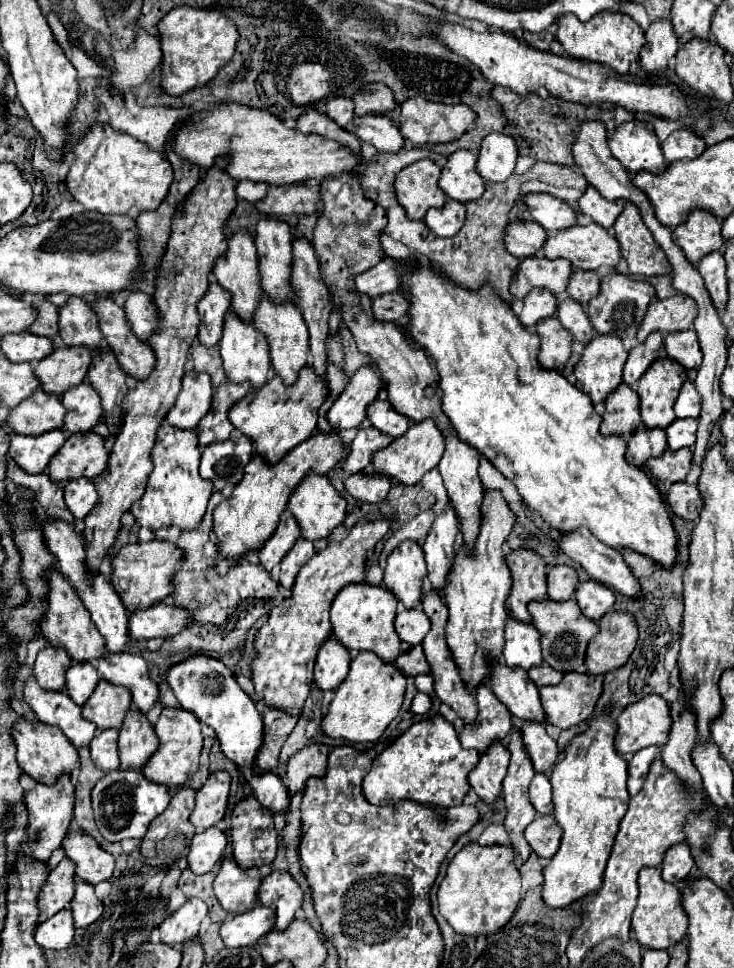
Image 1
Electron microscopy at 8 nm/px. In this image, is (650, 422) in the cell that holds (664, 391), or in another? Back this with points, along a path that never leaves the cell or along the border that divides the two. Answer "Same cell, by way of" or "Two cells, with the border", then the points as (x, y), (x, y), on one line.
Same cell, by way of (657, 406)

